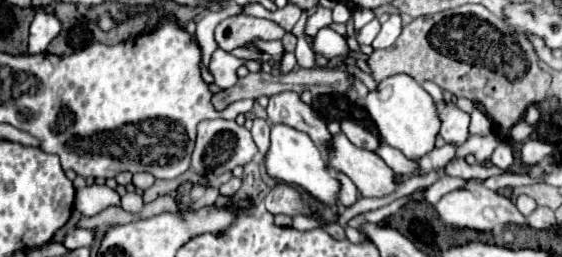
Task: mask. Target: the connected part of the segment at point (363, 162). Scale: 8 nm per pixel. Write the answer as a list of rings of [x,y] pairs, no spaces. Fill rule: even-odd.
[[[343,133],[333,137],[333,147],[335,149],[327,153],[329,167],[333,167],[339,173],[345,173],[357,185],[357,189],[361,191],[363,197],[385,197],[385,195],[391,195],[397,189],[399,183],[397,183],[395,171],[377,153],[355,147]]]

